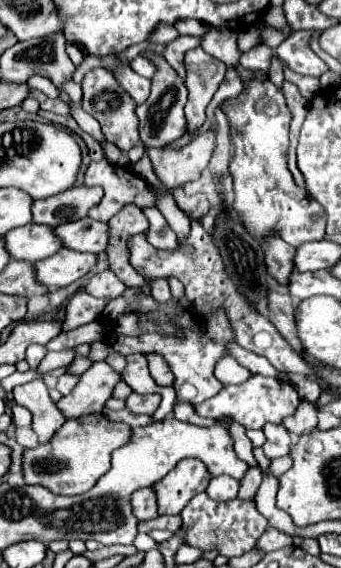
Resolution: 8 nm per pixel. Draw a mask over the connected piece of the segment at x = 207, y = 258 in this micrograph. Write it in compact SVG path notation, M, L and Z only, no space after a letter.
M170 189L170 195L174 197L176 205L188 215L190 233L184 241L178 243L176 251L156 249L154 245L150 245L146 241L144 233L130 237L128 239L128 253L130 253L130 263L134 265L134 269L138 273L142 273L147 280L154 280L154 277L176 275L184 283L186 299L192 301L192 309L196 309L196 313L208 313L208 309L212 309L212 305L220 305L220 307L228 309L228 317L236 329L236 343L248 351L264 355L278 371L302 373L302 375L316 373L316 367L312 367L300 353L296 353L292 349L292 345L288 345L288 341L278 333L278 329L252 303L248 303L240 295L240 291L234 287L234 281L226 273L226 265L220 257L220 251L216 249L210 235L204 231L204 227L200 223L200 219L208 213L206 195L204 193L186 195L182 189Z

